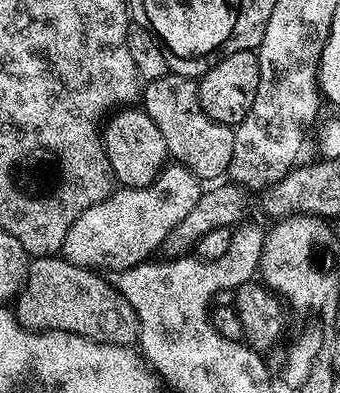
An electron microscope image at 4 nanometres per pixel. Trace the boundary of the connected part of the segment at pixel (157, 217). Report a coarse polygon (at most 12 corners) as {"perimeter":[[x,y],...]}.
{"perimeter":[[186,167],[114,190],[60,254],[120,273],[146,262],[203,190]]}

